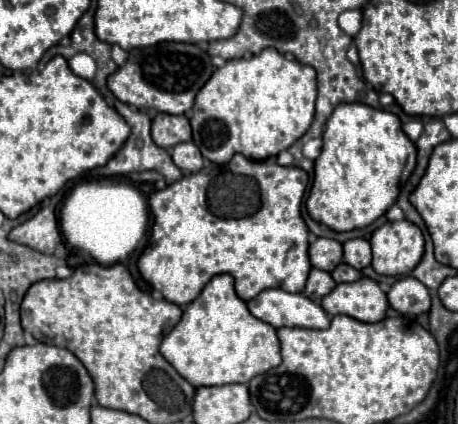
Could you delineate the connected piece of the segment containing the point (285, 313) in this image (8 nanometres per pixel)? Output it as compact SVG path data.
M267 288L259 296L247 302L249 312L271 324L273 328L297 326L297 328L329 328L329 314L309 300L305 294L291 294L281 288Z

